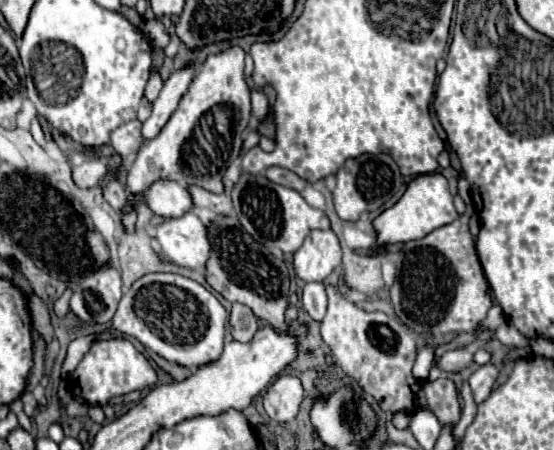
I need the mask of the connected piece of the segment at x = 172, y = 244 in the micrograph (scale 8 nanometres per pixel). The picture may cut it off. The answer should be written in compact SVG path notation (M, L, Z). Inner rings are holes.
M188 212L182 218L162 222L158 226L156 240L160 242L160 258L164 262L166 254L170 262L190 270L200 270L206 266L210 256L210 240L206 224L198 216Z

